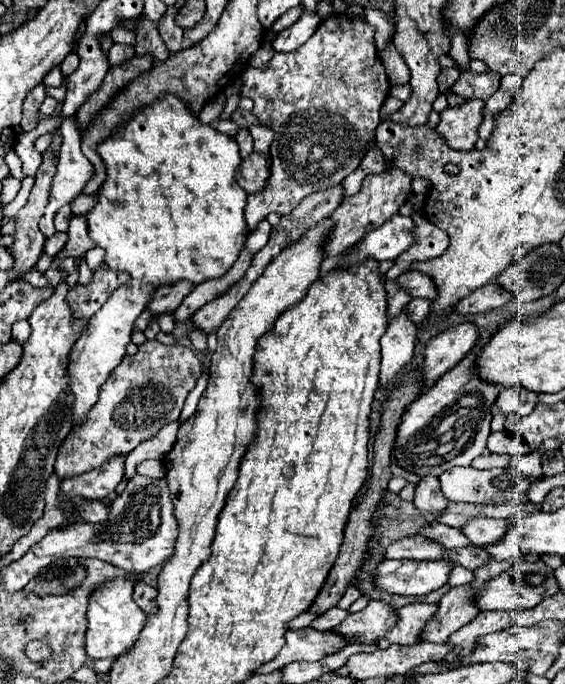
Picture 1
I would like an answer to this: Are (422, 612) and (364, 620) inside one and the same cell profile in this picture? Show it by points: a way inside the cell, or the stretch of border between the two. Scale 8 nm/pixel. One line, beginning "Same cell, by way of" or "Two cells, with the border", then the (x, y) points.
Two cells, with the border (378, 645), (379, 641), (395, 626), (396, 610)

